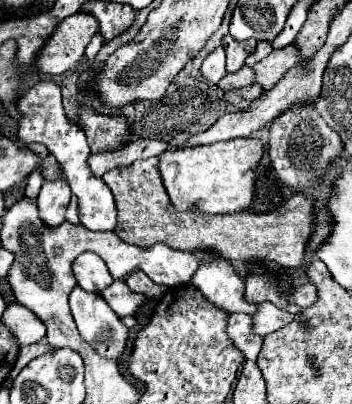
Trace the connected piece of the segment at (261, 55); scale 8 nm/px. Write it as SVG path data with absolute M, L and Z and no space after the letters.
M259 41L259 43L257 43L257 49L247 57L247 65L253 67L257 61L265 59L271 51L273 51L273 49L271 49L271 43L267 43L267 41Z

